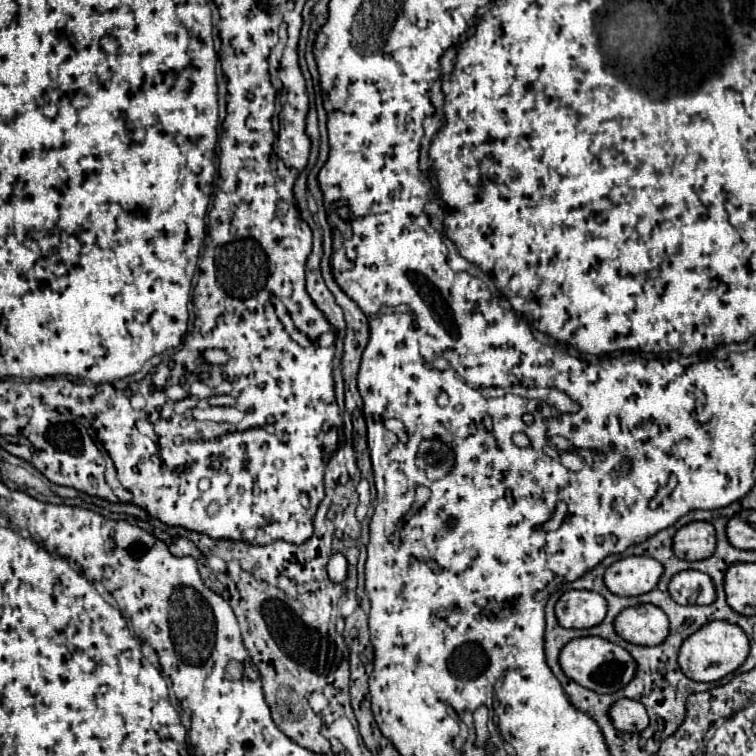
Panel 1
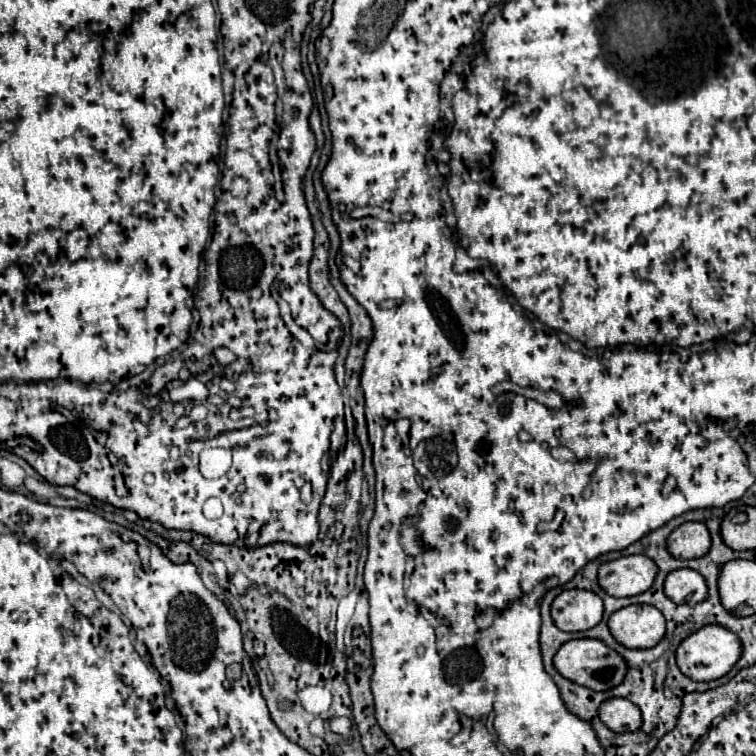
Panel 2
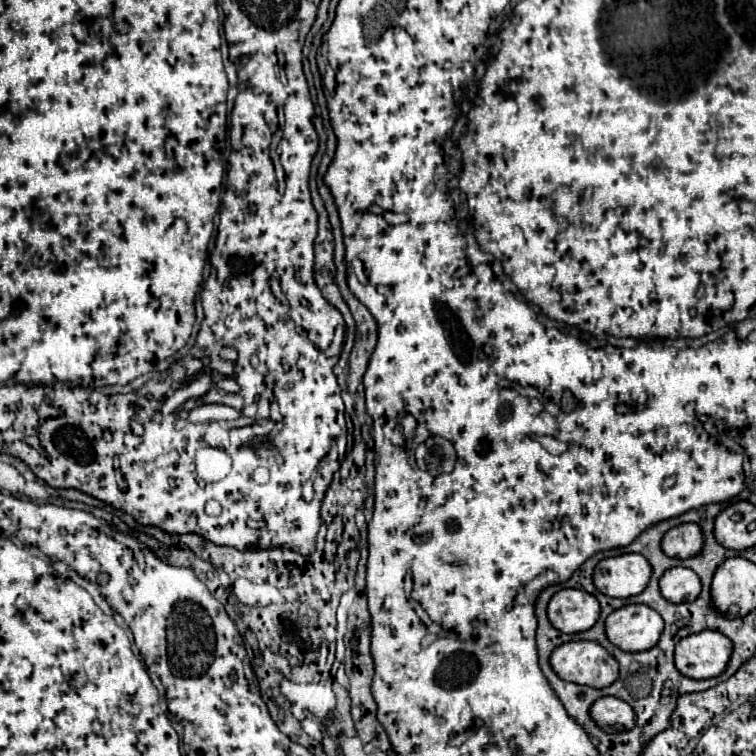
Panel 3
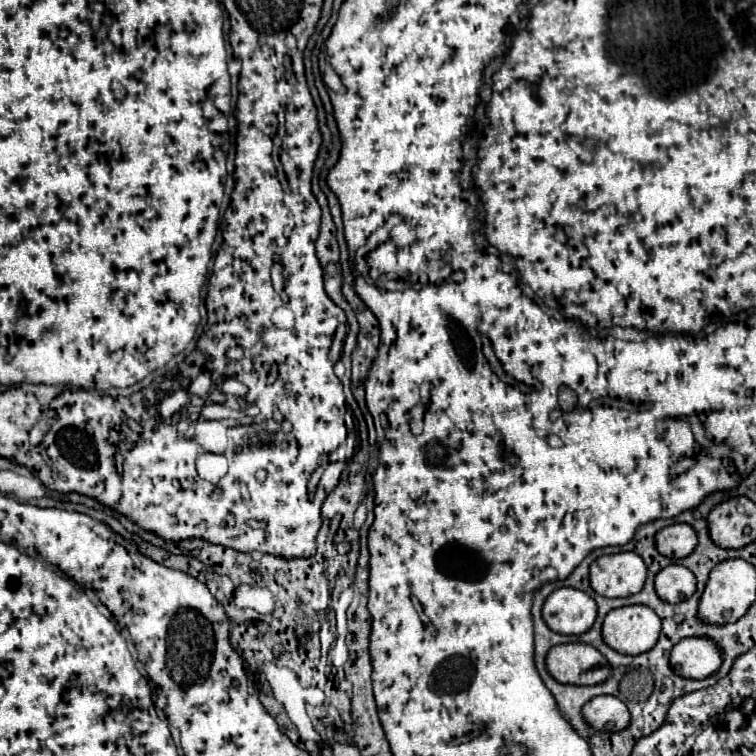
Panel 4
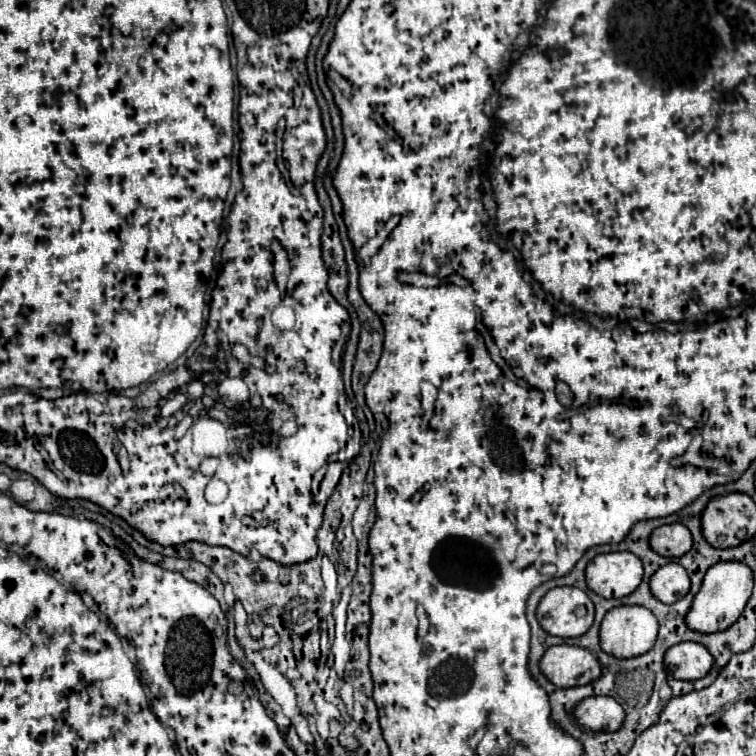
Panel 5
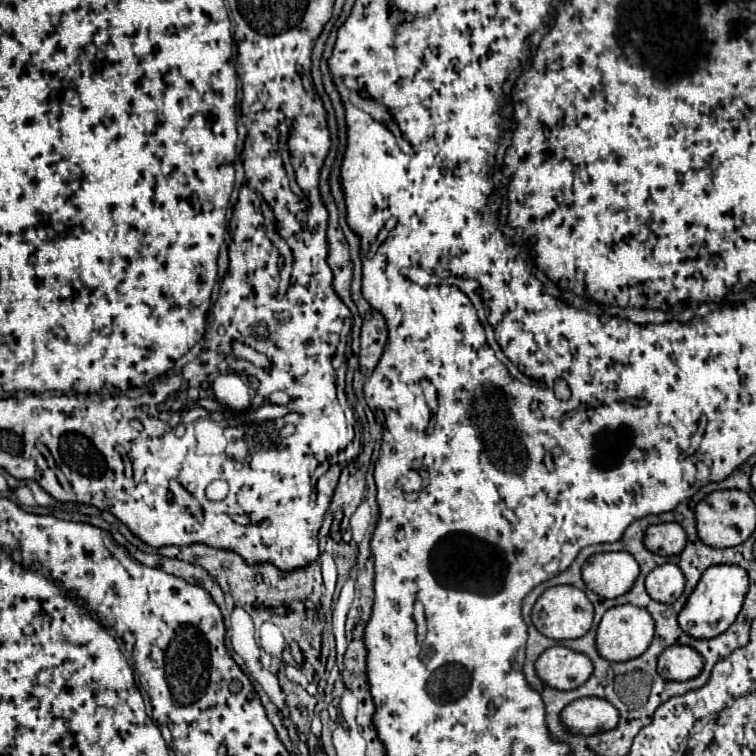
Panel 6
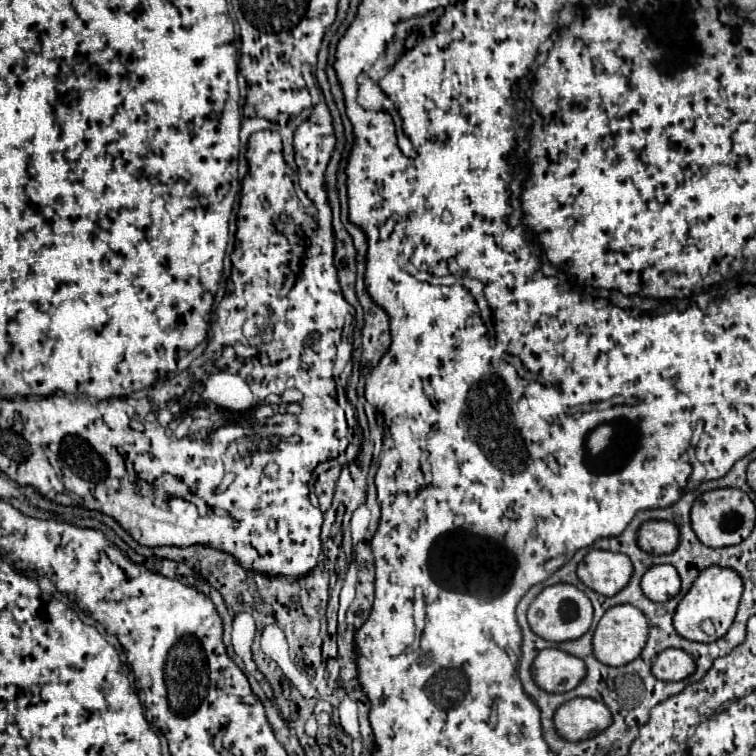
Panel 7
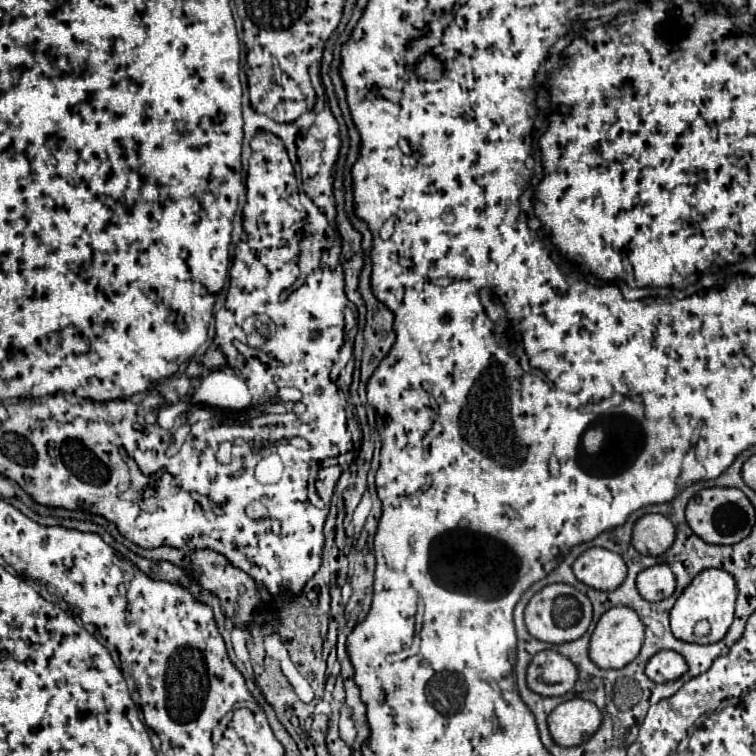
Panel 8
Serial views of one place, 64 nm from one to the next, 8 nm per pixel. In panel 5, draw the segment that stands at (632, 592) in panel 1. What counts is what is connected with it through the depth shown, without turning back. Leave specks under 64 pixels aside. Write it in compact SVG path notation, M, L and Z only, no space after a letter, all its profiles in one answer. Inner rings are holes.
M632 552L598 554L586 566L586 584L602 598L622 598L638 588L642 574L640 558Z

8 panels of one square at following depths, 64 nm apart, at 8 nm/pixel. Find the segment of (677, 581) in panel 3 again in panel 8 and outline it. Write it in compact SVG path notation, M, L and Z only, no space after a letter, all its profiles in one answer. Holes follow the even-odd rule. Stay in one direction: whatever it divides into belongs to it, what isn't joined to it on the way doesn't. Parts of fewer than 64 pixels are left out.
M656 564L656 566L644 568L636 576L636 588L644 600L660 602L674 594L676 578L672 576L672 570L666 564Z

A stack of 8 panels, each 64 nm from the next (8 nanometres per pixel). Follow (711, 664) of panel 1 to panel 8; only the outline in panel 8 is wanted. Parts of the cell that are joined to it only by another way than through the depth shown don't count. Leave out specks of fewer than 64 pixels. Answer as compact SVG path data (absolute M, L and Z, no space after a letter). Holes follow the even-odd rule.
M672 650L656 652L646 664L646 676L656 684L664 684L668 680L678 680L686 670L688 670L688 666L684 664L684 658Z

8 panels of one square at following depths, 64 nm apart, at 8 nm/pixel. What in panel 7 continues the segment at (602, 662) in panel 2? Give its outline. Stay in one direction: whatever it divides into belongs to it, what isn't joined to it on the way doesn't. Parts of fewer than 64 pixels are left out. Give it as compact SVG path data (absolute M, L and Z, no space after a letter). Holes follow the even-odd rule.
M558 648L542 650L532 664L532 680L538 688L552 694L570 692L584 676L584 662L576 656L568 656Z

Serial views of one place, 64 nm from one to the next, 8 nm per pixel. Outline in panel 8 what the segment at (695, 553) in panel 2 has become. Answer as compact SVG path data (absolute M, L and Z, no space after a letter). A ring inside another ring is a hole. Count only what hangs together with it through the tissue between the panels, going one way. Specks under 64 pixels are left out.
M644 514L632 528L632 546L640 554L660 556L664 554L676 536L674 524L662 514Z

